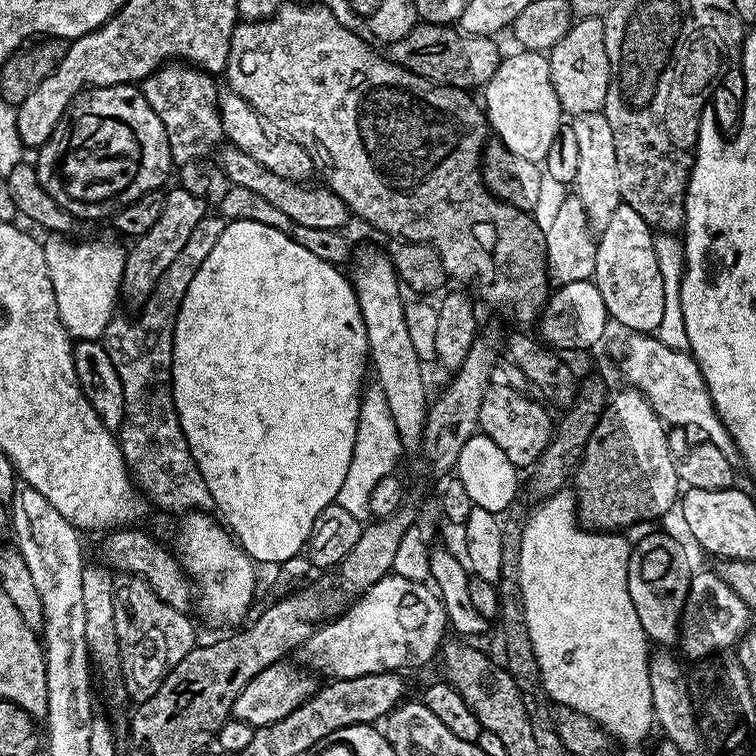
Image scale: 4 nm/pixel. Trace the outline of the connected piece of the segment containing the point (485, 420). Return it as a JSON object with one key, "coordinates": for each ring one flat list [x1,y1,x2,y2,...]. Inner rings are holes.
{"coordinates":[[496,382,486,390,480,410,479,431,491,438,518,470,531,469,536,459,552,443,554,431,554,416,552,420,551,414,543,408,545,405,539,399,531,400,528,396,530,395,512,389,505,382]]}

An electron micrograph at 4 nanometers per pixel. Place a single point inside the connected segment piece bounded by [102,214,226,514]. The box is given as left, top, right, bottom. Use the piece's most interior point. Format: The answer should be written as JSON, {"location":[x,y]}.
{"location":[154,453]}

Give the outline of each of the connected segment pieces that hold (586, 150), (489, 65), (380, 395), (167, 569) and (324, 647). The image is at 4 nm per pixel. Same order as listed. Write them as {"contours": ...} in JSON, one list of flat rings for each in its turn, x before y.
{"contours":[[[603,111,575,117,570,126,578,141,579,155,574,192,580,197,582,206,586,206,586,218,593,233,599,234,606,230,610,217,622,202,618,190,618,150,614,146,614,130,610,130,610,122,606,122]],[[420,22,405,37,389,43,386,55,389,60,417,72,422,78,435,84,480,90,500,65,502,51,500,52,496,42,491,36,469,36,456,26]],[[368,386,363,389,360,397,360,413,358,414,358,434,354,434,354,454,350,454,350,470,346,470,346,479,342,481,342,490,338,490,336,503,342,506,342,510,354,514,362,522,367,521,372,516,370,510,370,494,382,478,393,475,397,471,396,463,402,457,398,430,394,426,394,418,390,414,390,406,386,402,386,394,379,386]],[[120,526,109,531,108,536,100,544,99,559,113,573,137,576,166,602,166,606,174,606,174,610,188,612,191,604,194,604,194,585,189,577,184,573,184,567,176,559,175,551,164,544,159,544,148,532,139,532,136,526]],[[396,573,383,576,353,603,343,615,321,625,307,642,300,645,298,657,301,662,328,675,328,678,345,680,346,678,365,677,366,674,384,672,407,672,410,668,426,665,439,653,447,633,445,605,427,583,412,582]]]}

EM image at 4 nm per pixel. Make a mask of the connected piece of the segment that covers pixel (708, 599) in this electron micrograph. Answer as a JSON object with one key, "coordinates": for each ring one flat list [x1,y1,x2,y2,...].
{"coordinates":[[715,570,697,571,689,582,688,597,681,611,678,648,681,648,692,662,727,653,735,649,741,636,753,627,752,616,753,609,748,608,746,602,742,602,742,598,738,598,738,594,734,594,734,590,726,586,726,582,722,582,722,578,718,578]]}

